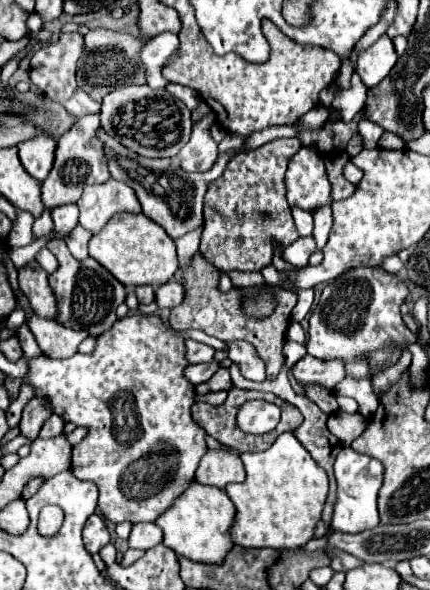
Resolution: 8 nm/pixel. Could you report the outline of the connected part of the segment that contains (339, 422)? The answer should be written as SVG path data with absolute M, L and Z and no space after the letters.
M337 411L329 417L327 425L329 425L329 431L341 441L343 447L349 447L367 427L367 419L361 415L361 413L345 413L345 411Z

